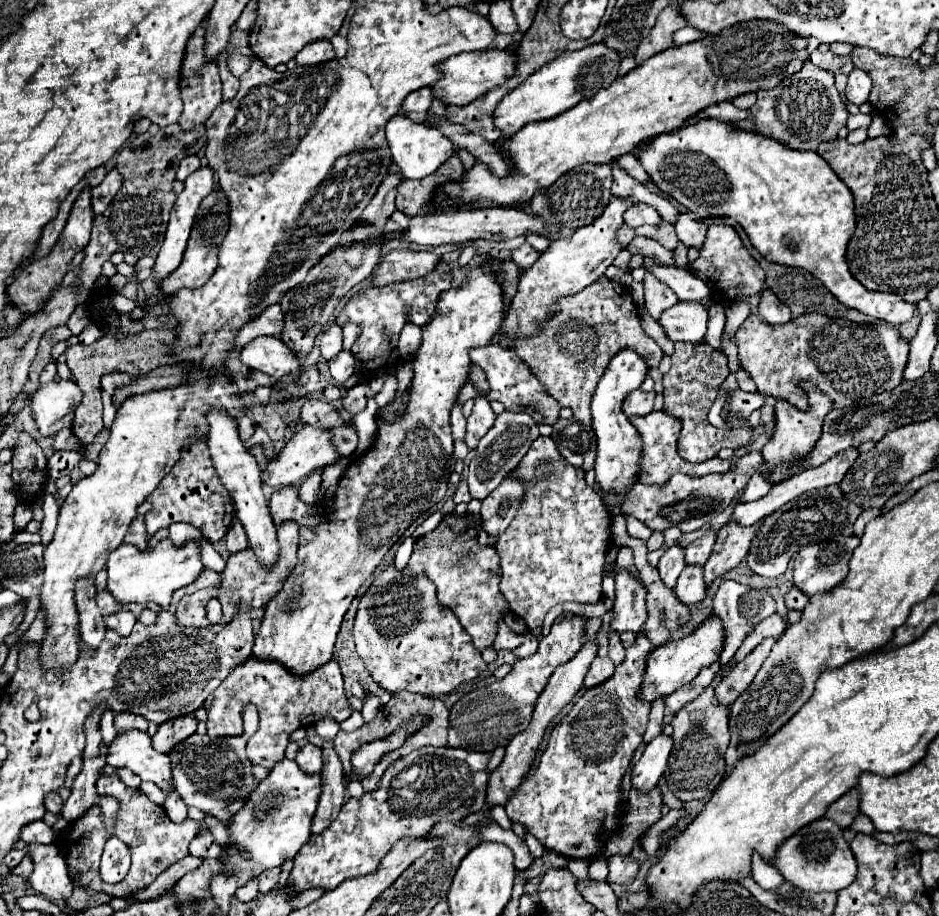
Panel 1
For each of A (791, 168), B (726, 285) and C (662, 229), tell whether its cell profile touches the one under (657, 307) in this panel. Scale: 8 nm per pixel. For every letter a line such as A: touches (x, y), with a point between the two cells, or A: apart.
A: apart
B: apart
C: apart

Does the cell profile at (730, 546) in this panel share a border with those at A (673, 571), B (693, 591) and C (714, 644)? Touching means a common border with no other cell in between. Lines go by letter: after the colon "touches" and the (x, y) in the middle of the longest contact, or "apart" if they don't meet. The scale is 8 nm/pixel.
A: apart
B: touches (703, 576)
C: apart

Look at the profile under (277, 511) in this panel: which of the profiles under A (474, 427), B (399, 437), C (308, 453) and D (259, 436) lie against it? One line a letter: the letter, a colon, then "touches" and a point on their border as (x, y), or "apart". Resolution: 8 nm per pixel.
A: apart
B: touches (318, 523)
C: touches (286, 486)
D: apart

